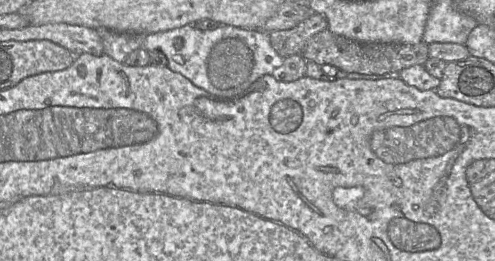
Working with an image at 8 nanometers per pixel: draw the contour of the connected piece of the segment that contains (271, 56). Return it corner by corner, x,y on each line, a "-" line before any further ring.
192,25
141,36
141,45
147,51
159,50
168,60
167,67
184,76
195,86
223,100
237,100
245,95
262,76
272,74
280,67
284,57
272,47
269,34
261,29
244,29
232,25
221,25
214,30
200,30

